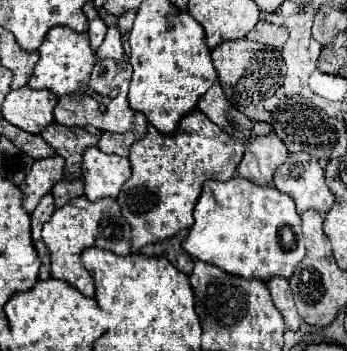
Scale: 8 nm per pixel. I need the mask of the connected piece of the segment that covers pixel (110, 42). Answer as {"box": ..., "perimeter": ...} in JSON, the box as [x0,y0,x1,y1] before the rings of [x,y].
{"box":[96,27,124,59],"perimeter":[[[110,27],[106,33],[104,43],[100,45],[100,49],[96,51],[98,59],[124,59],[124,49],[122,49],[122,39],[120,39],[120,31],[118,27]]]}

